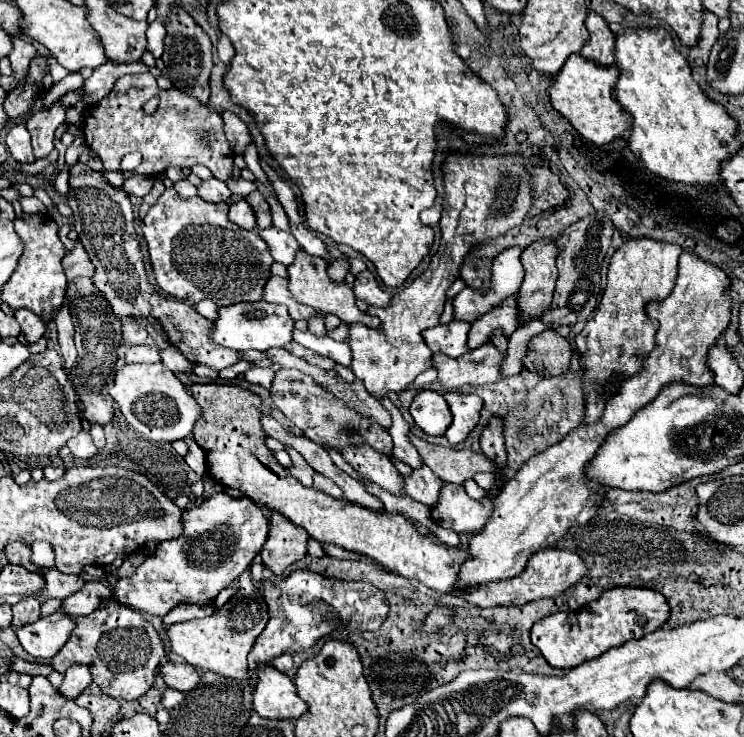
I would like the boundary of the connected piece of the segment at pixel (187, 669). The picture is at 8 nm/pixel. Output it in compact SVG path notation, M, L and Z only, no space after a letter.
M164 662L158 668L160 676L164 678L164 682L168 684L168 688L172 690L180 690L180 692L190 692L196 690L200 684L200 674L194 666L182 662Z

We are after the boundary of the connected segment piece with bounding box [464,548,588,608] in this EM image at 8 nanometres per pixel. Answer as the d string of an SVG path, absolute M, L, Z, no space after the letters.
M548 548L536 552L524 570L520 578L512 578L508 582L492 582L492 586L480 586L480 590L472 590L472 594L464 594L466 602L472 602L480 608L492 608L492 606L522 606L532 600L540 598L558 598L562 596L570 586L576 586L584 576L588 574L586 562L572 550L558 550Z

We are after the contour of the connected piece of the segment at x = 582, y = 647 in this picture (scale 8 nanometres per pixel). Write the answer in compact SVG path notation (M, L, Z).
M618 586L590 602L580 612L558 612L542 618L532 626L532 642L554 668L580 666L610 648L616 648L632 638L642 638L648 632L660 630L670 618L670 606L660 592L650 588Z

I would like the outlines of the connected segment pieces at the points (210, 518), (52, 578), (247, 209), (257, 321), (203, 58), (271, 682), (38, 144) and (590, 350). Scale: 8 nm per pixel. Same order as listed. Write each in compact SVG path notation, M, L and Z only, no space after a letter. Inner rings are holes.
M216 492L200 506L184 512L184 534L172 542L160 542L156 552L130 578L114 584L112 596L134 610L166 616L176 604L210 604L222 588L238 578L262 550L268 538L268 520L248 496L234 498Z
M42 568L42 570L46 578L46 588L34 594L34 598L40 602L46 602L50 598L68 598L70 594L74 594L78 588L84 586L84 580L80 576L66 576L60 574L56 568Z
M242 198L234 204L230 204L230 212L228 216L232 218L232 222L236 222L238 226L246 228L246 230L252 230L256 228L256 214L252 210L252 206L248 206L248 202Z
M242 302L240 306L226 306L224 310L218 310L220 318L214 322L212 340L218 344L232 348L232 350L270 350L276 346L286 346L292 342L292 330L294 320L290 318L286 306L276 306L270 302Z
M172 10L170 20L166 24L166 48L162 54L162 62L166 66L166 74L172 80L172 84L182 90L184 94L194 96L200 104L208 104L210 100L210 88L208 88L208 78L212 70L212 44L208 34L188 16L184 10Z
M272 664L258 666L258 686L254 690L254 710L268 720L298 720L306 710L306 702L298 698L294 682Z
M54 102L50 108L40 108L26 118L26 128L32 136L32 146L36 158L44 158L54 150L54 132L64 124L66 106Z
M626 240L612 256L608 268L608 284L596 308L594 318L574 338L584 364L586 410L580 426L600 422L606 402L616 394L612 384L620 384L644 368L644 360L656 346L656 320L646 316L648 302L664 300L674 288L678 274L678 258L682 250L676 244L660 244L656 240Z

